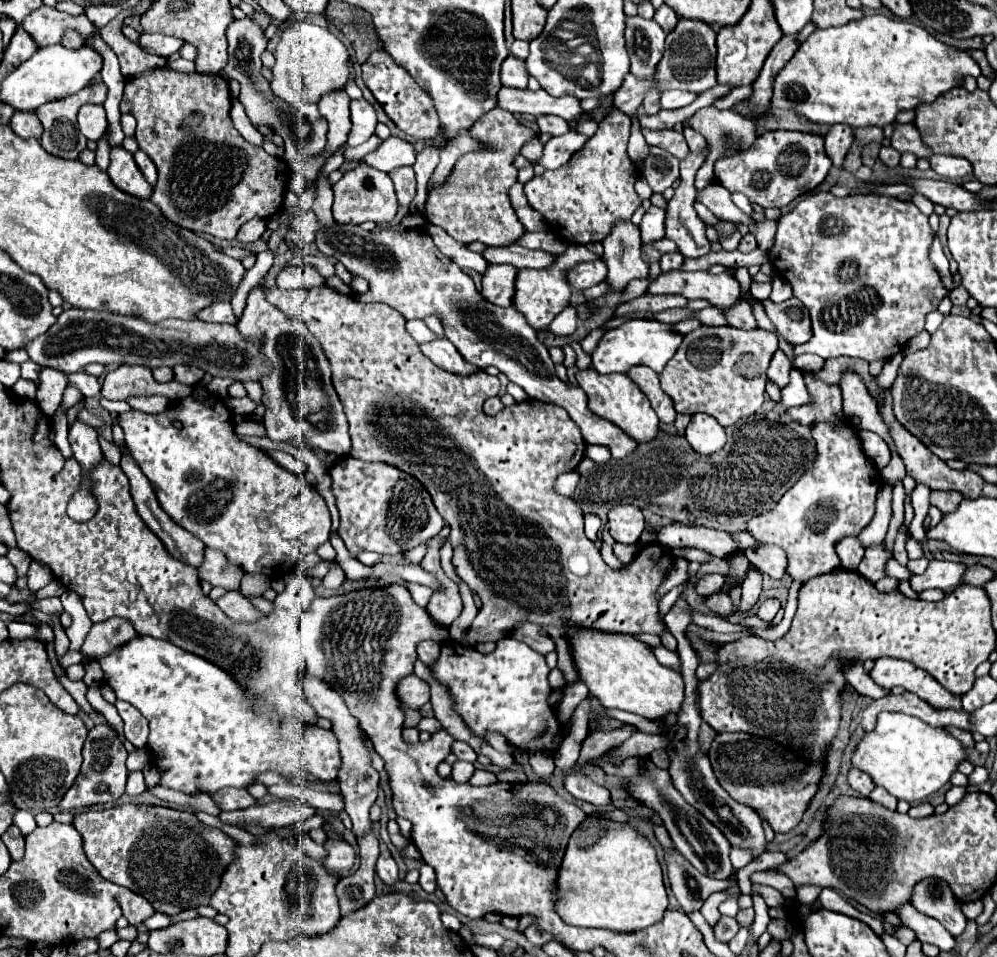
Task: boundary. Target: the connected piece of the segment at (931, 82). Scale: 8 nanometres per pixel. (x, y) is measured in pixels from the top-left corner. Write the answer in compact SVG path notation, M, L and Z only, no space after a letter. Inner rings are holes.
M883 14L865 16L861 20L847 22L839 28L815 30L799 48L797 54L787 62L787 66L777 74L771 106L795 110L805 114L817 124L847 124L851 128L865 126L887 126L895 122L901 110L913 110L921 102L935 102L943 92L963 86L967 76L977 78L981 74L979 64L969 52L943 44L933 38L925 28L907 22L893 20Z

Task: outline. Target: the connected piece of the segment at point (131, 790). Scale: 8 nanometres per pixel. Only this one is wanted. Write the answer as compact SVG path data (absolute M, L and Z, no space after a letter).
M129 772L129 780L127 780L127 794L135 796L145 792L145 780L143 780L143 772Z

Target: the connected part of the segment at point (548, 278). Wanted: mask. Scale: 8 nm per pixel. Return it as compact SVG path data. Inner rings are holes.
M571 244L567 248L567 252L557 258L557 266L551 266L549 270L519 270L517 280L515 280L515 296L513 296L515 310L525 316L525 320L529 322L529 326L533 326L533 330L547 328L549 322L561 310L565 310L569 306L569 302L571 302L571 288L565 282L565 270L569 270L569 266L575 266L577 262L599 260L599 258L601 258L599 254L589 252L585 246Z

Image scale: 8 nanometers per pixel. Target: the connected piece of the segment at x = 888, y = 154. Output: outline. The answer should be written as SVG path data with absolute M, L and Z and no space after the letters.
M891 146L889 148L881 148L881 154L879 154L879 158L881 158L881 162L885 164L885 166L889 166L889 168L895 168L897 164L899 164L899 154L897 154L897 150L893 150Z

